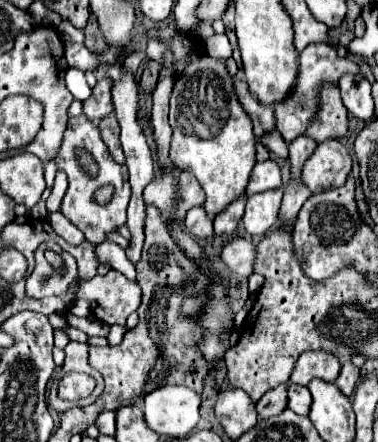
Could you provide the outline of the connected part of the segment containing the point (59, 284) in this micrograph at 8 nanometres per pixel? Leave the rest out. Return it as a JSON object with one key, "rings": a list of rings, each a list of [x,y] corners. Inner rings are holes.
{"rings":[[[43,242],[37,250],[35,250],[35,270],[31,272],[31,276],[27,278],[27,296],[31,298],[45,298],[45,296],[63,296],[69,286],[73,282],[79,280],[77,274],[77,262],[69,252],[63,252],[63,260],[67,266],[67,272],[63,276],[59,276],[45,260],[43,252],[47,248],[53,248],[57,244],[51,242]]]}

